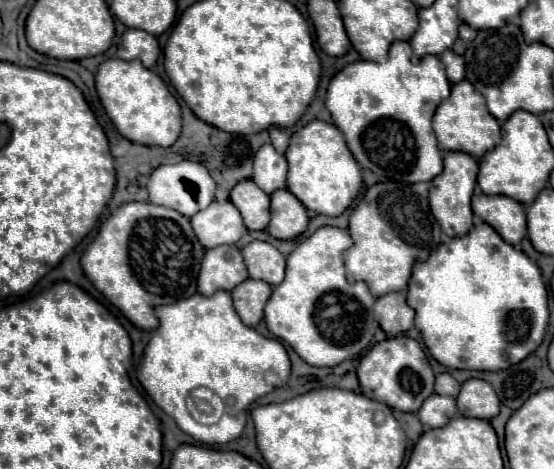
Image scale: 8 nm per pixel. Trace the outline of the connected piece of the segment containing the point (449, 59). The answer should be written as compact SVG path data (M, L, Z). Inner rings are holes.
M446 51L440 55L440 61L444 63L446 67L446 75L452 83L458 83L464 79L464 59L460 55L456 55L454 51Z

